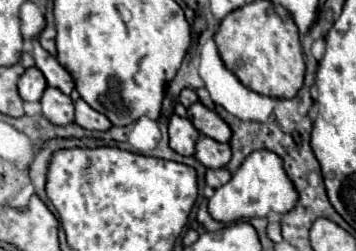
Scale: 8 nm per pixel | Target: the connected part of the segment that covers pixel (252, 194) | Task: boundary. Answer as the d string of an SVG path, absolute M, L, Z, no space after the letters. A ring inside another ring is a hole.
M255 150L243 160L243 164L231 176L231 180L221 188L217 188L215 194L209 198L209 214L217 222L231 224L241 218L267 216L269 212L275 214L289 212L295 206L295 200L297 200L297 192L291 180L287 178L287 174L283 172L283 162L279 160L279 156L275 152Z

